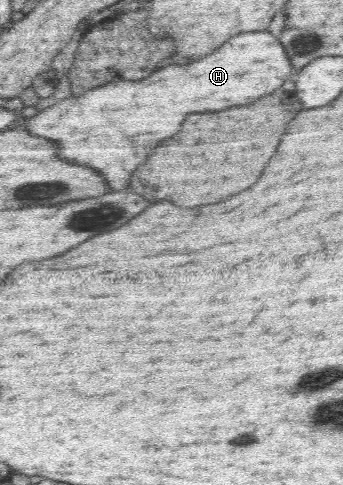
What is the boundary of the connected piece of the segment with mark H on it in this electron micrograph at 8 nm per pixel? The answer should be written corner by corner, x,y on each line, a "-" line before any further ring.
244,32
230,38
224,46
200,58
198,62
192,62
186,66
166,66
138,82
111,82
87,90
80,96
71,95
32,117
21,118
16,126
40,138
54,140
60,146
60,158
100,172
108,184
108,190
118,192
128,184
130,172
142,164
140,160
146,160
148,152
156,148
160,140
170,138
180,130
186,114
226,110
232,106
252,104
260,96
266,96
276,88
280,88
284,80
292,76
292,72
294,68
276,36
268,32

